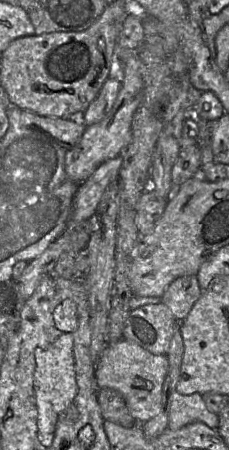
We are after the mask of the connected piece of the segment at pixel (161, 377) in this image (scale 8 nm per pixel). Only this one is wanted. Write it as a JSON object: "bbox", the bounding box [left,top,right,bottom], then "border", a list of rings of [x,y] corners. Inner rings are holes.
{"bbox":[95,339,168,424],"border":[[[126,339],[108,343],[95,365],[95,384],[97,388],[110,388],[124,399],[131,416],[143,424],[161,410],[162,388],[168,372],[166,355],[155,355],[136,343]]]}

